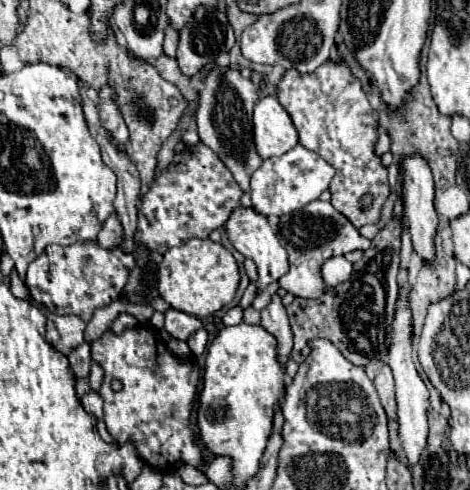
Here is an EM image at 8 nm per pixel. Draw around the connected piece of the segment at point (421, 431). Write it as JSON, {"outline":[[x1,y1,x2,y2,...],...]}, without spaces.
{"outline":[[401,291,399,295,399,309,395,313,393,321,393,341,389,347,389,367,395,377,395,395,397,395,397,415,399,415,399,439,403,447,403,461,409,469,413,469,419,463,421,453,425,451,427,433,429,433,429,421,427,421,427,409,429,409,429,393,425,383,421,381,419,373,413,367,411,361,411,311,407,305,407,293]]}

